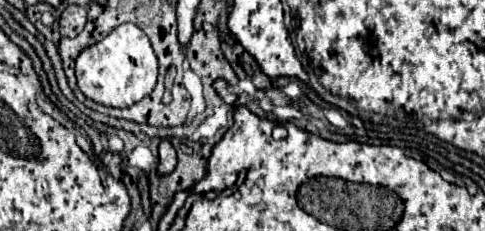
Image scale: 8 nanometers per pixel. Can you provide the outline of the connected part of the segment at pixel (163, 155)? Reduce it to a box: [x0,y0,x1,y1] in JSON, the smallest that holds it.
[158,140,174,176]

